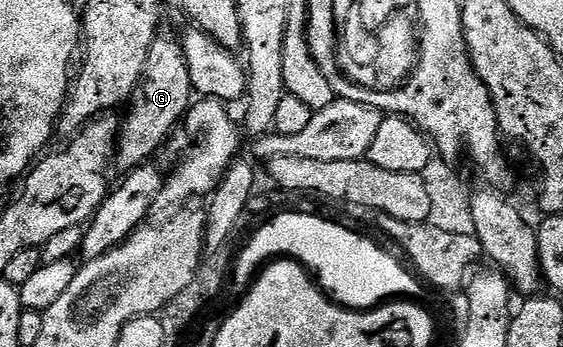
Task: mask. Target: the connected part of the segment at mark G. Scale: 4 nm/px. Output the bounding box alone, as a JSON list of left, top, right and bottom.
[115,32,195,171]

